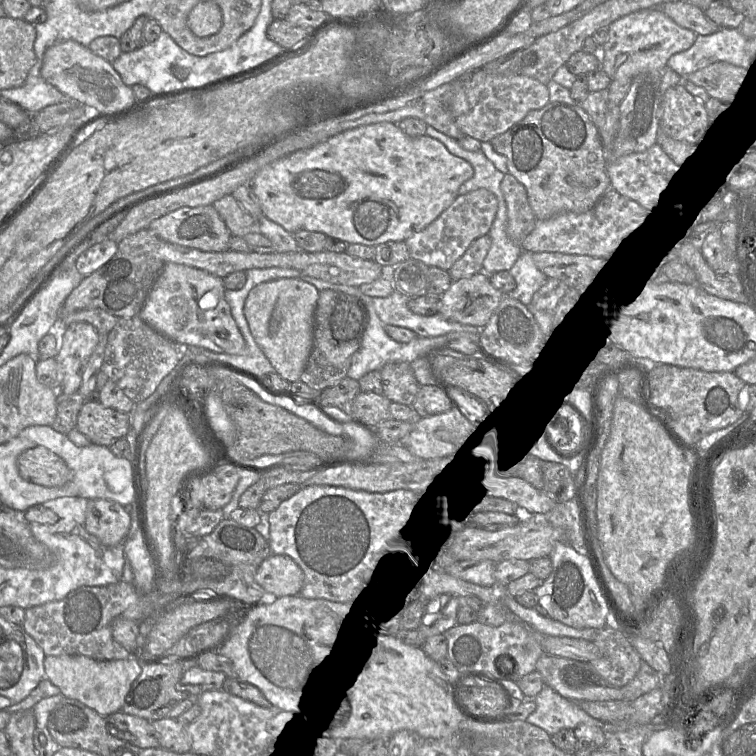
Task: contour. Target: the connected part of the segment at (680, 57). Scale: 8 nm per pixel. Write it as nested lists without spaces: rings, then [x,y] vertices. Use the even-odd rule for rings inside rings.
[[[718,28],[714,33],[697,35],[690,48],[675,53],[668,59],[667,66],[679,75],[687,76],[718,61],[750,64],[746,37],[737,28]]]

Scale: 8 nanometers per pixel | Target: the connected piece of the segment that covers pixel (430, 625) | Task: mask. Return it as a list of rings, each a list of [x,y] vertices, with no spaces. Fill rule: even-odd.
[[[441,595],[434,599],[428,599],[426,602],[427,615],[424,625],[420,629],[425,639],[434,635],[445,634],[457,624],[457,613],[461,606],[461,598]]]

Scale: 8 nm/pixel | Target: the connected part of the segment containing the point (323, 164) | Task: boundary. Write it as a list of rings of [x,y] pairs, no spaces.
[[[378,122],[346,130],[311,148],[301,149],[264,166],[252,179],[250,185],[258,197],[263,213],[270,220],[282,226],[291,234],[302,230],[321,232],[330,238],[348,244],[378,246],[389,241],[405,241],[414,233],[422,231],[446,210],[459,196],[460,186],[472,178],[474,169],[466,160],[451,154],[443,143],[427,134],[411,137],[401,130],[397,123]]]

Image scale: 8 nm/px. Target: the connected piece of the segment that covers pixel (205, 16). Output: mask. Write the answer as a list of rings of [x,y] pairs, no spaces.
[[[212,1],[198,3],[189,13],[187,25],[191,32],[198,37],[211,36],[222,27],[222,12]]]

